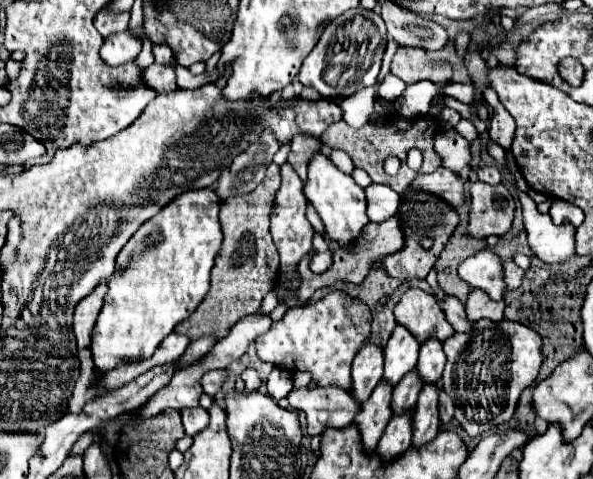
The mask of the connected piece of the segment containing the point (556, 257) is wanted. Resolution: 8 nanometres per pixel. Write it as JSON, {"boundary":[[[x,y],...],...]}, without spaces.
{"boundary":[[[490,140],[487,144],[487,151],[497,162],[503,165],[503,173],[505,177],[507,177],[509,185],[511,185],[513,191],[519,195],[519,201],[521,201],[521,205],[523,205],[523,219],[525,219],[527,239],[529,239],[529,245],[531,245],[533,255],[537,255],[537,257],[539,257],[541,261],[545,261],[545,263],[559,263],[559,261],[565,261],[567,255],[575,255],[575,231],[577,231],[577,229],[575,229],[571,223],[555,225],[549,215],[543,215],[543,213],[539,213],[539,211],[535,209],[535,207],[537,207],[535,201],[533,201],[525,191],[521,191],[521,189],[517,187],[511,171],[507,168],[505,151],[501,146]]]}

